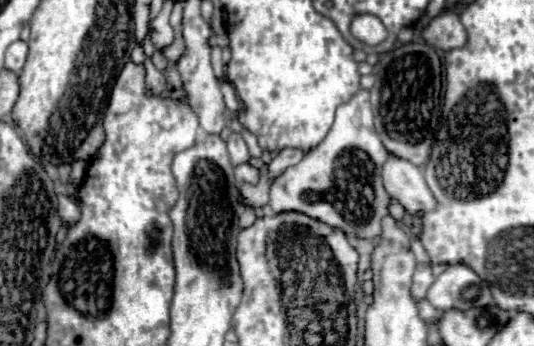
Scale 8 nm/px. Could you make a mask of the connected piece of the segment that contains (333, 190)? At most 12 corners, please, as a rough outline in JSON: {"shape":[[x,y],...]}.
{"shape":[[370,92],[270,186],[270,208],[376,238],[386,148]]}

